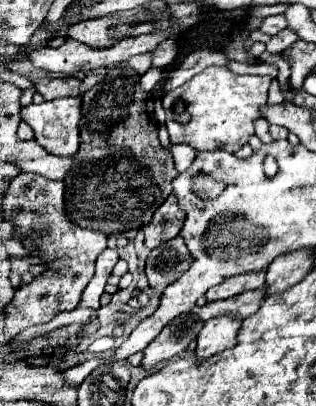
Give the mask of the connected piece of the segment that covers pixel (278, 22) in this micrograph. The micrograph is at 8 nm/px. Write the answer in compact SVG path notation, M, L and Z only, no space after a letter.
M268 16L264 22L262 22L262 32L266 34L278 34L280 30L286 28L286 18L284 16Z

